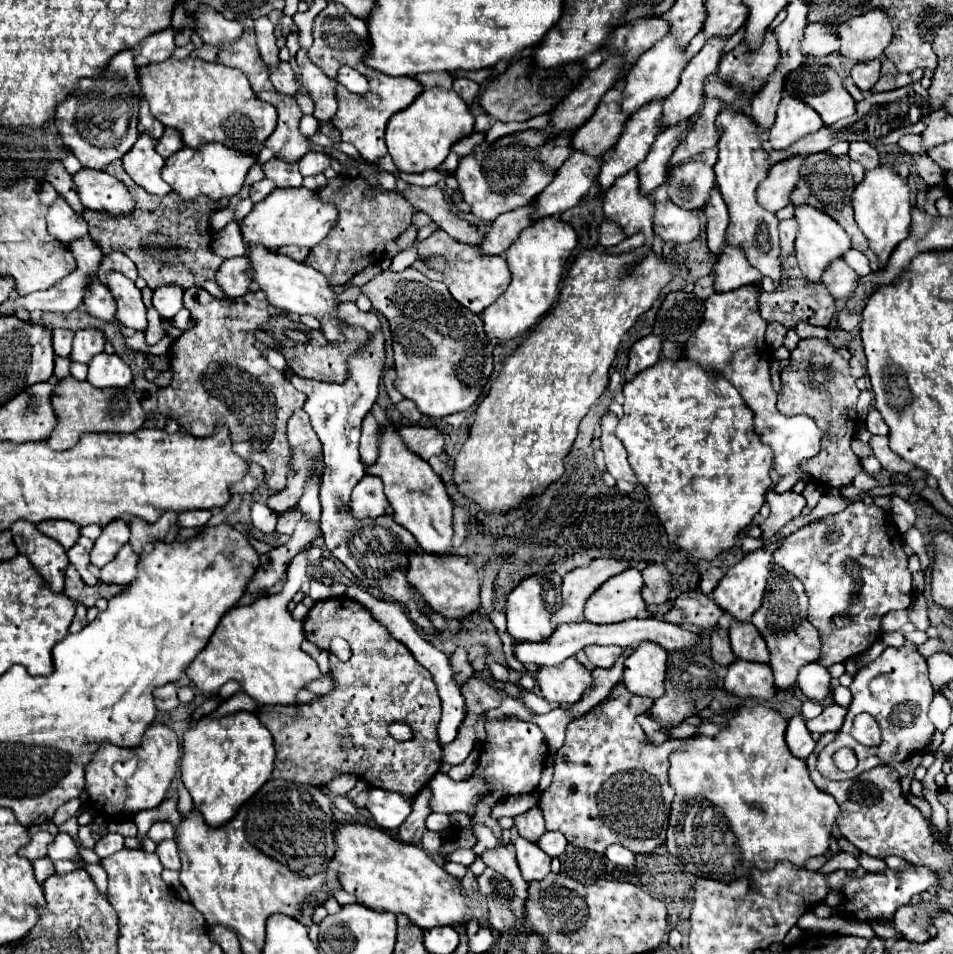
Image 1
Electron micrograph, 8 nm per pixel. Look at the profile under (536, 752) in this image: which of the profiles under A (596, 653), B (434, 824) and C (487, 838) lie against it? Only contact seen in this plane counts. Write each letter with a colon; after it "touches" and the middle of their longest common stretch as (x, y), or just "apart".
A: apart
B: touches (442, 813)
C: touches (489, 828)

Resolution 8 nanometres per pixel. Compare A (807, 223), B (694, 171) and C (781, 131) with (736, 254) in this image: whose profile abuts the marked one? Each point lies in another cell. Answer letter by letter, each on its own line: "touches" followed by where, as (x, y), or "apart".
A: apart
B: apart
C: apart

